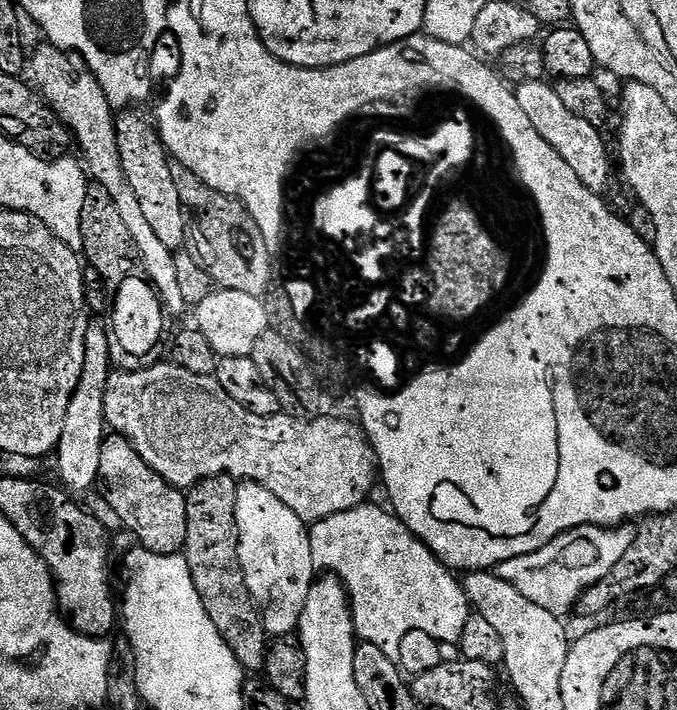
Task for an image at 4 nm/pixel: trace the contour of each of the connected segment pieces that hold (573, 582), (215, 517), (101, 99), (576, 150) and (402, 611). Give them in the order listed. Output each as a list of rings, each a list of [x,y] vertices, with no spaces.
[[[628,522],[607,528],[600,528],[597,524],[578,526],[551,540],[542,546],[542,550],[510,558],[499,564],[494,571],[498,578],[510,582],[518,594],[530,598],[530,602],[542,606],[542,610],[550,610],[550,614],[564,618],[568,611],[571,613],[575,609],[587,588],[614,570],[622,554],[630,550],[630,542],[634,542],[635,537],[636,528]]]
[[[211,476],[205,480],[199,480],[197,484],[193,484],[191,488],[187,489],[186,542],[182,554],[188,563],[188,575],[190,578],[194,578],[198,598],[202,598],[202,606],[206,606],[206,614],[210,614],[210,622],[214,622],[214,626],[218,626],[218,634],[222,634],[226,646],[230,646],[230,650],[241,668],[256,674],[263,669],[264,652],[268,648],[270,637],[264,628],[260,611],[256,609],[254,598],[246,586],[246,578],[240,561],[240,539],[238,538],[238,518],[236,517],[237,483],[238,481],[232,476]]]
[[[40,42],[36,53],[33,56],[31,53],[30,72],[31,68],[33,76],[31,79],[35,87],[68,129],[75,147],[76,144],[80,147],[78,156],[87,175],[95,183],[101,184],[110,193],[110,198],[114,198],[124,225],[130,229],[130,235],[134,237],[134,246],[139,263],[142,265],[143,275],[155,289],[165,313],[169,317],[182,315],[186,311],[186,305],[174,270],[173,249],[167,248],[155,236],[153,228],[148,225],[143,214],[138,197],[126,178],[126,170],[122,170],[122,158],[118,154],[116,137],[116,116],[112,103],[106,98],[98,78],[77,52],[66,52],[63,48],[56,48],[47,42]]]
[[[543,79],[527,80],[525,84],[515,85],[514,91],[518,98],[518,106],[522,106],[526,118],[530,118],[534,130],[550,146],[562,156],[563,161],[582,178],[582,186],[586,186],[592,192],[603,193],[608,179],[612,176],[612,164],[608,161],[608,148],[604,145],[601,129],[590,126],[586,118],[578,118],[571,110],[559,100],[555,87],[551,83],[544,84]]]
[[[365,502],[356,508],[330,514],[330,518],[315,521],[308,533],[310,550],[317,569],[339,578],[348,591],[357,637],[363,643],[378,646],[378,650],[382,650],[386,658],[395,661],[398,661],[398,646],[402,646],[402,638],[406,638],[410,630],[426,630],[426,634],[442,643],[459,644],[462,629],[470,615],[463,583],[395,514],[387,507],[379,508],[372,503]]]

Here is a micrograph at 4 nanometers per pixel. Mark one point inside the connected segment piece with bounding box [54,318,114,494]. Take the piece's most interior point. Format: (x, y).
(78, 455)

